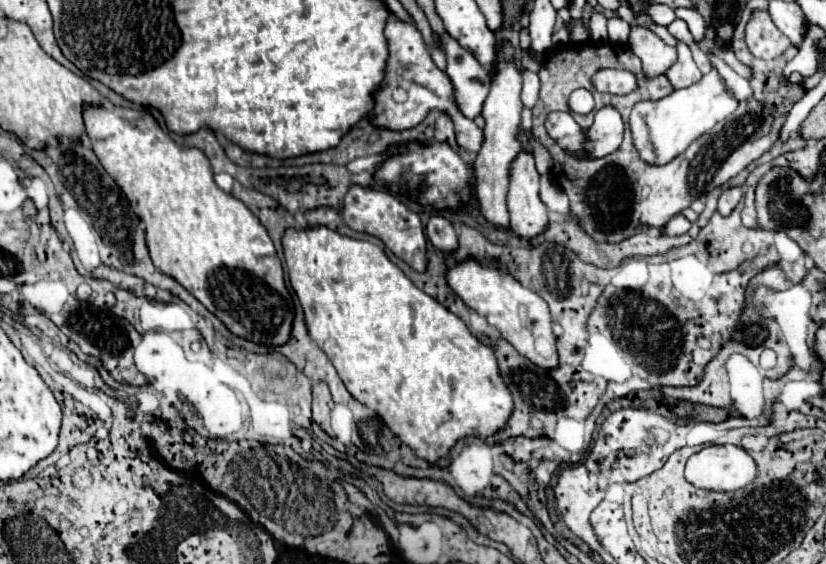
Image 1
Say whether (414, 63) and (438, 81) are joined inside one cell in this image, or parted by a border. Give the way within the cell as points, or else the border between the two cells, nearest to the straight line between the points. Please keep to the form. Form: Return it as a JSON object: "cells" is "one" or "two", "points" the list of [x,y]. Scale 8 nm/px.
{"cells":"one","points":[[424,75]]}

